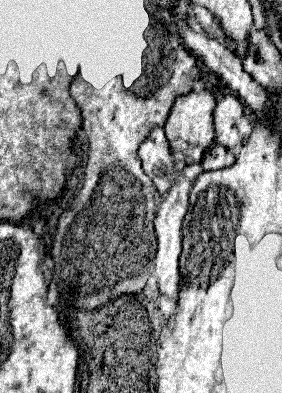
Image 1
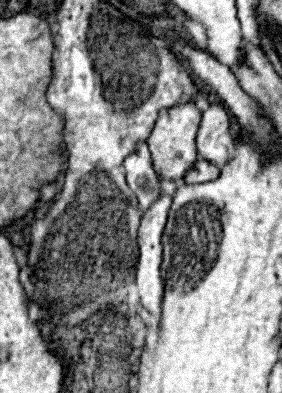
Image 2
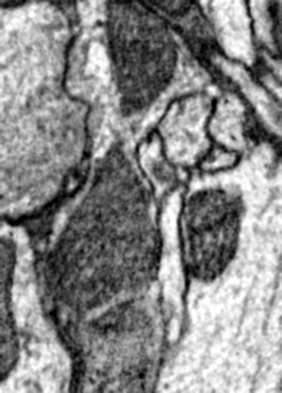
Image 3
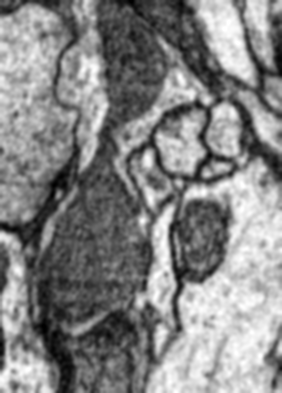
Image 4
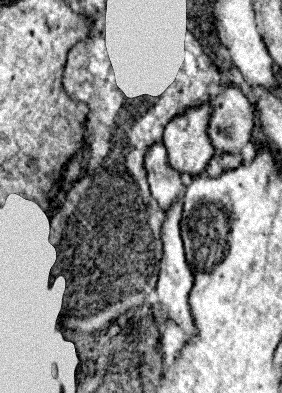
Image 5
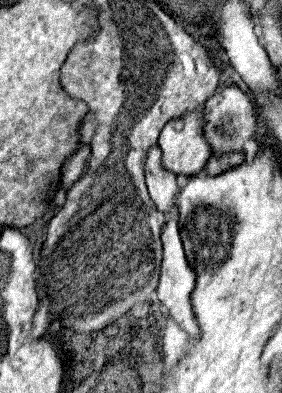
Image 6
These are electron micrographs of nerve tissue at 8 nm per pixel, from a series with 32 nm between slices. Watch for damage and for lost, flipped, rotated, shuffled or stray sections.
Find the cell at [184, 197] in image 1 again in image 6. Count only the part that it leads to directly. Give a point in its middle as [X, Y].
[178, 280]

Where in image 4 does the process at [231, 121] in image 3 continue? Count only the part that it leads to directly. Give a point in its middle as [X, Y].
[222, 135]

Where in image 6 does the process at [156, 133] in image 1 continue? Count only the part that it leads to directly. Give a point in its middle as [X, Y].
[161, 186]

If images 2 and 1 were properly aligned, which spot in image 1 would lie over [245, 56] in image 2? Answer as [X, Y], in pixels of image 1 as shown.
[260, 52]

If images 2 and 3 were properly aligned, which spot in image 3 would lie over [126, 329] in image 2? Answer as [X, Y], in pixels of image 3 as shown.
[144, 321]

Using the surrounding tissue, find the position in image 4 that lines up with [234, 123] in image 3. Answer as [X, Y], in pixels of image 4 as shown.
[229, 133]

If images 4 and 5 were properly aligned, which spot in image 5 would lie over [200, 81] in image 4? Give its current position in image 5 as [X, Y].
[210, 70]

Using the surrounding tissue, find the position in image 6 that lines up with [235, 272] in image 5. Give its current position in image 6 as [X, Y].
[237, 274]

